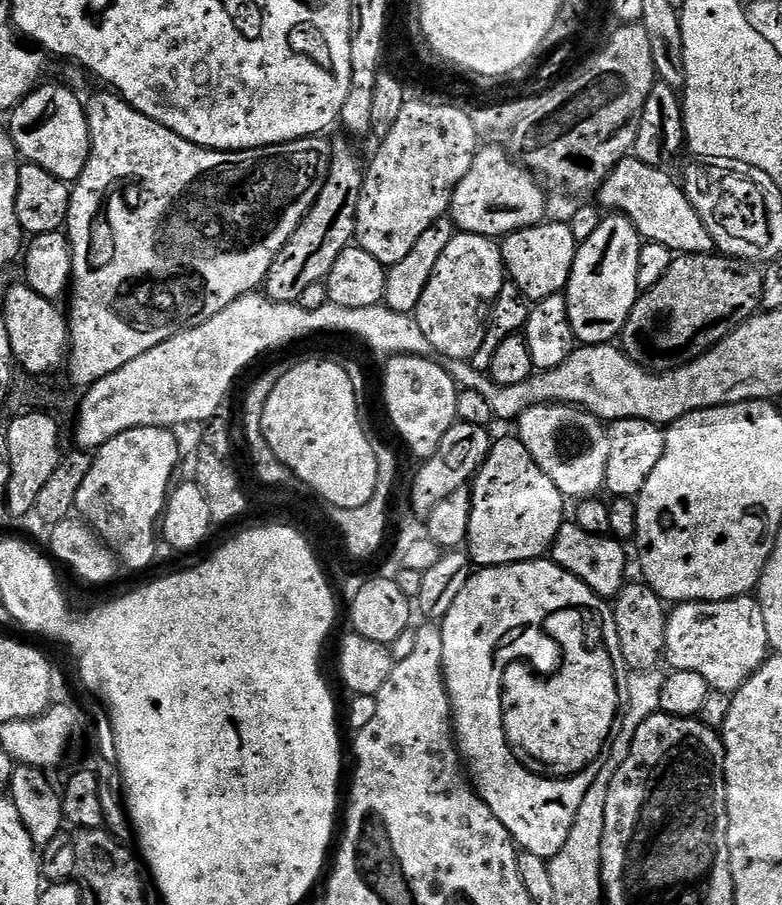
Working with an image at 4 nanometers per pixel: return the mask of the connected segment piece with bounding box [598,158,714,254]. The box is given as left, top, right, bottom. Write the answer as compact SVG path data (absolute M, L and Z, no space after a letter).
M625 158L600 185L599 203L625 216L649 244L666 246L673 254L712 252L714 241L708 227L688 201L683 187L677 181L675 184L664 171L663 167L655 168L641 160Z

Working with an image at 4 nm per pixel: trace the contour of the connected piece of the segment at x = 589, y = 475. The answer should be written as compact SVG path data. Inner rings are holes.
M538 404L520 416L517 427L518 438L530 450L537 466L567 499L591 499L600 494L610 456L610 440L607 425L596 415L575 404Z

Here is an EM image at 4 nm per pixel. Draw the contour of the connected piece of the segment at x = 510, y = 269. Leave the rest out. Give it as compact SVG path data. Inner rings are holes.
M545 222L511 232L499 241L507 279L516 284L524 299L535 302L542 298L561 295L568 287L570 270L574 266L578 241L572 233L571 223Z

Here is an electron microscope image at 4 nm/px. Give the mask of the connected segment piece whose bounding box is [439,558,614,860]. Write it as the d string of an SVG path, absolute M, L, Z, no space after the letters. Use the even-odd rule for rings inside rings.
M541 558L538 560L527 560L522 566L524 572L524 596L504 596L504 580L492 570L476 570L468 577L466 586L462 590L462 594L458 594L458 598L454 601L454 606L450 606L450 610L444 615L442 623L439 625L442 634L442 662L444 663L444 684L448 687L448 700L452 703L452 722L454 725L454 735L458 745L458 751L462 757L463 763L466 765L467 775L470 777L471 787L477 796L481 796L486 802L486 806L490 806L490 810L498 818L498 822L502 822L502 826L506 826L506 830L511 834L513 841L523 851L534 854L542 859L549 860L554 854L558 854L558 850L562 850L562 846L566 846L566 838L570 834L570 826L574 826L574 814L578 814L578 806L582 806L582 798L579 794L572 796L572 801L568 804L568 800L564 797L566 787L562 780L547 780L544 776L535 776L533 772L524 767L520 763L520 759L516 757L511 746L508 745L508 739L504 733L504 719L502 718L502 702L504 701L504 689L502 687L502 672L496 668L496 647L507 638L511 632L516 632L519 628L523 630L535 629L546 618L546 614L554 614L558 610L566 610L566 606L575 604L585 604L588 608L596 608L596 616L600 616L600 620L604 620L604 629L611 631L614 621L613 605L607 599L598 594L594 594L594 590L590 590L590 586L586 586L586 582L582 582L578 578L574 578L574 574L570 574L566 570L562 570L562 566L558 566L550 558Z

